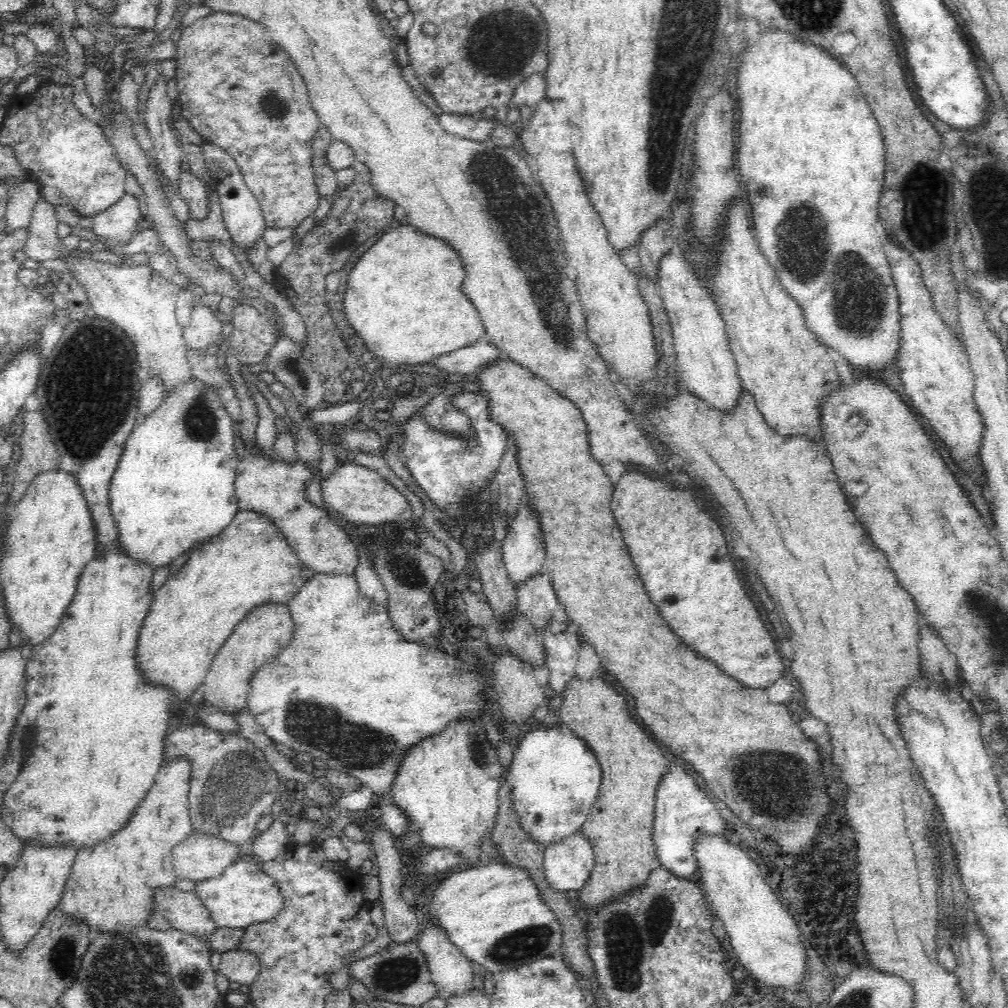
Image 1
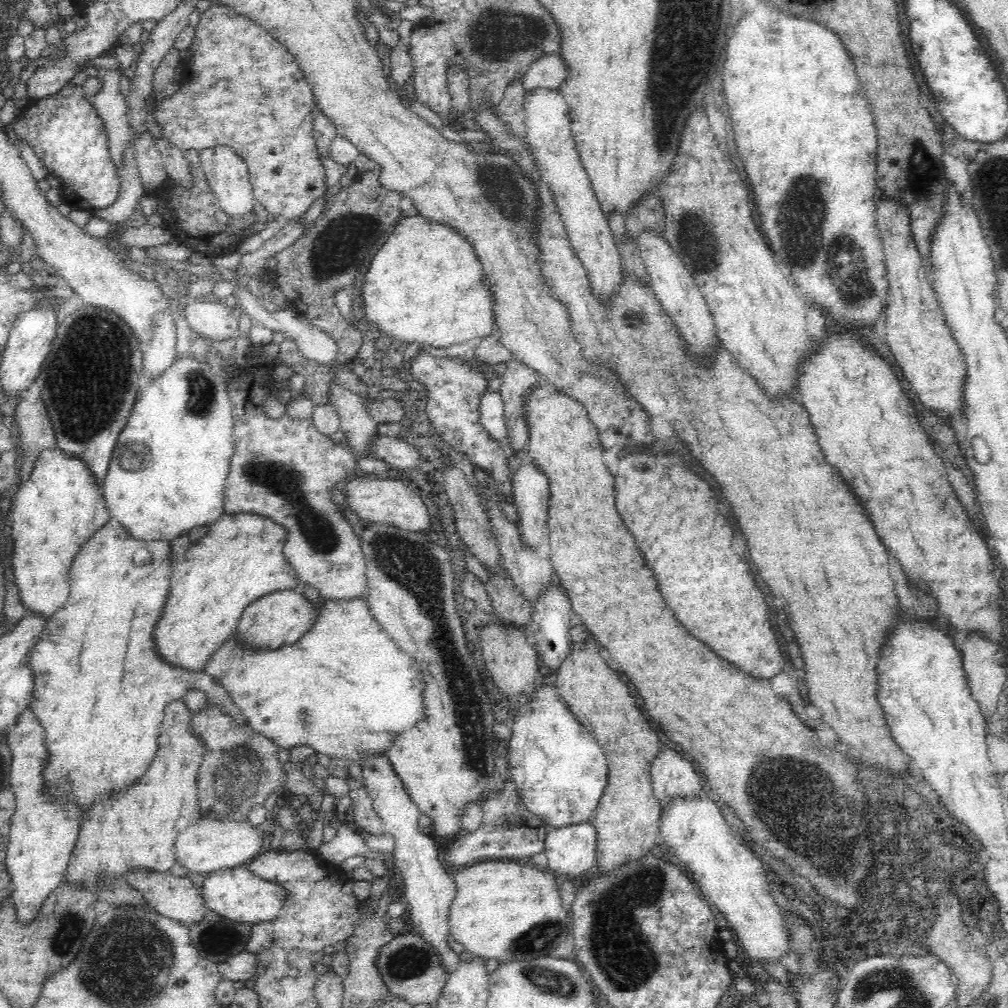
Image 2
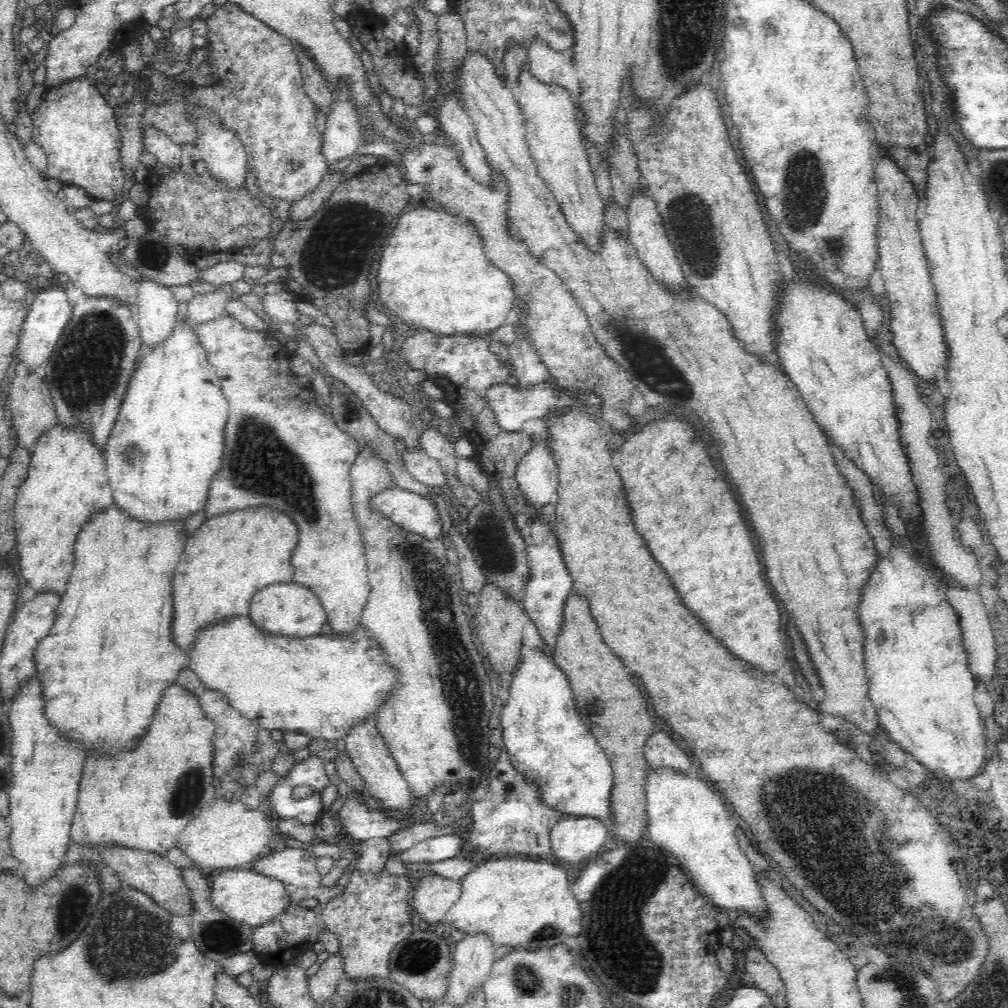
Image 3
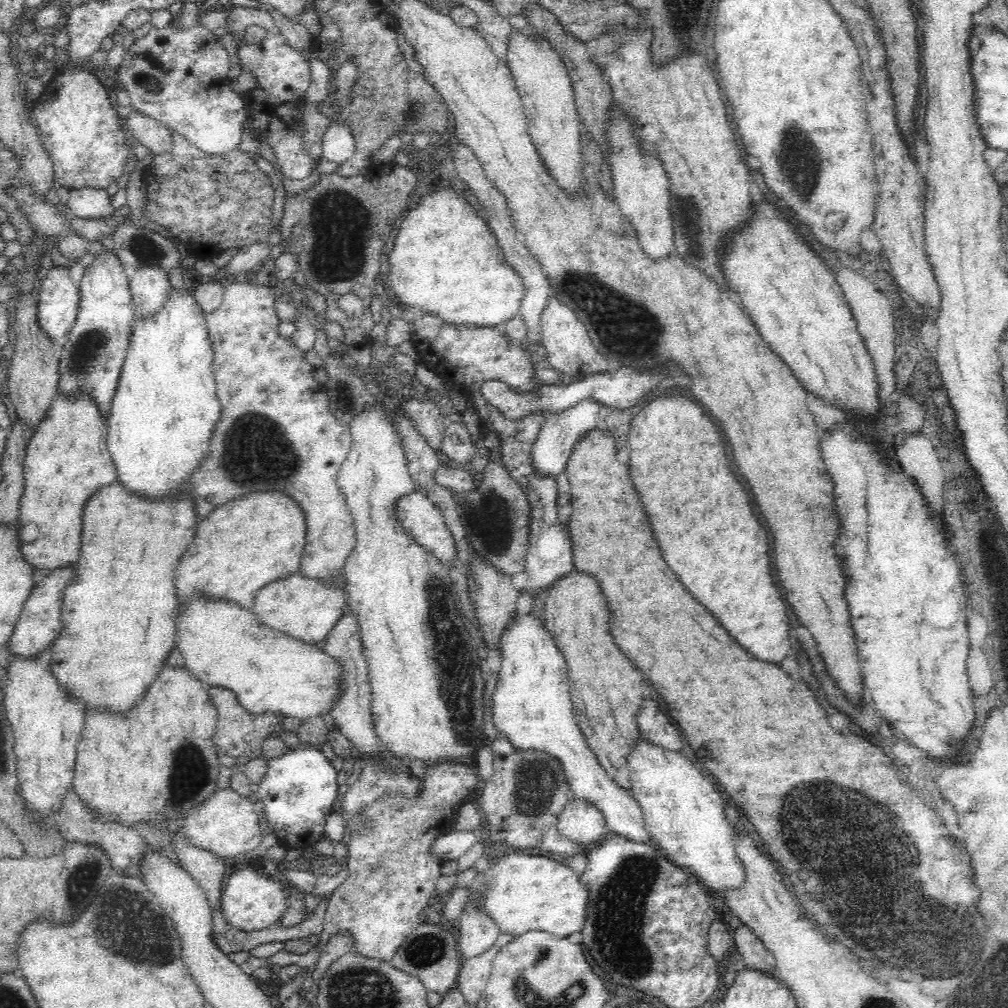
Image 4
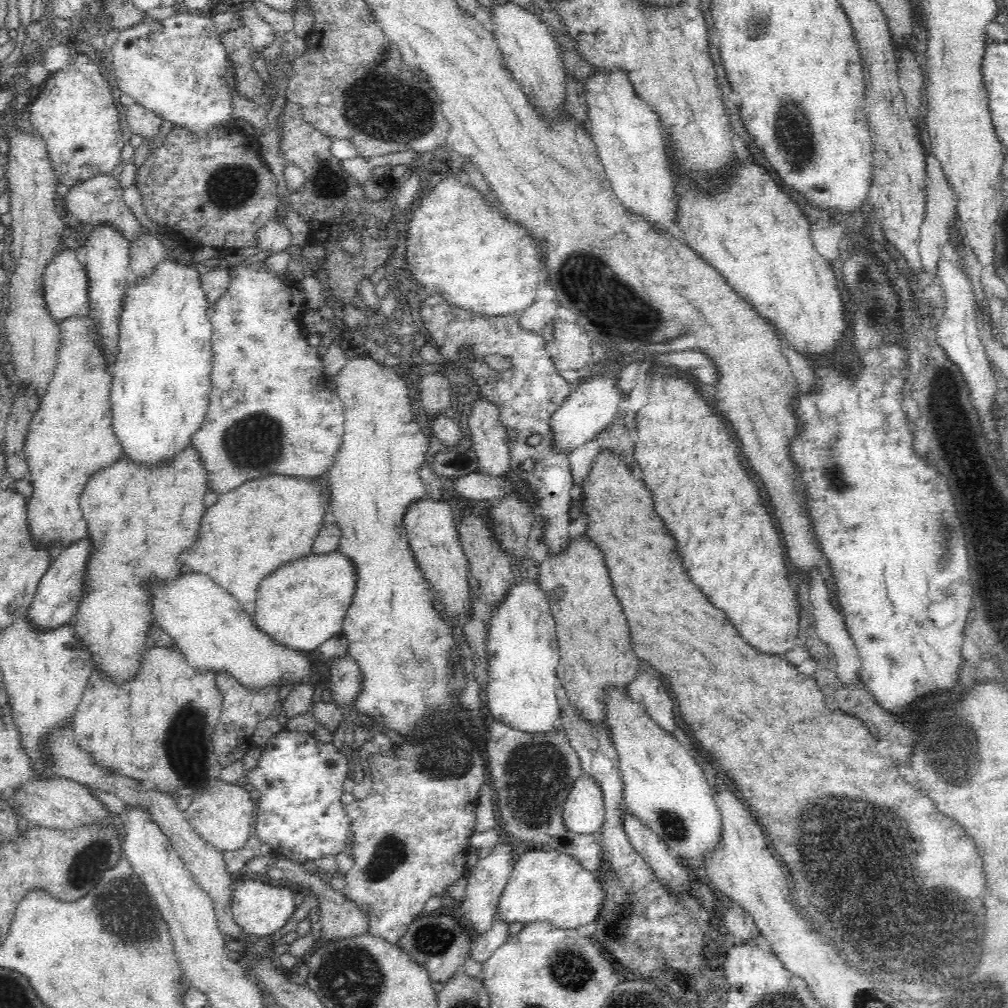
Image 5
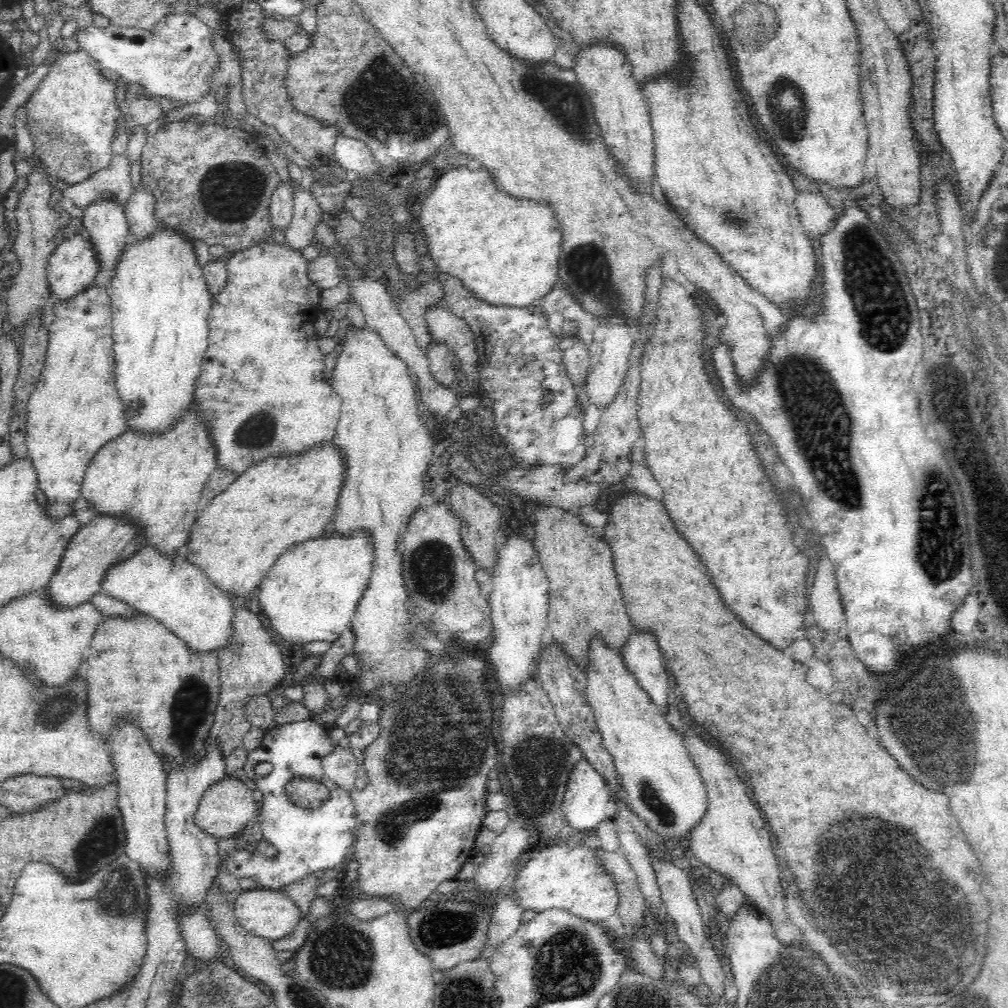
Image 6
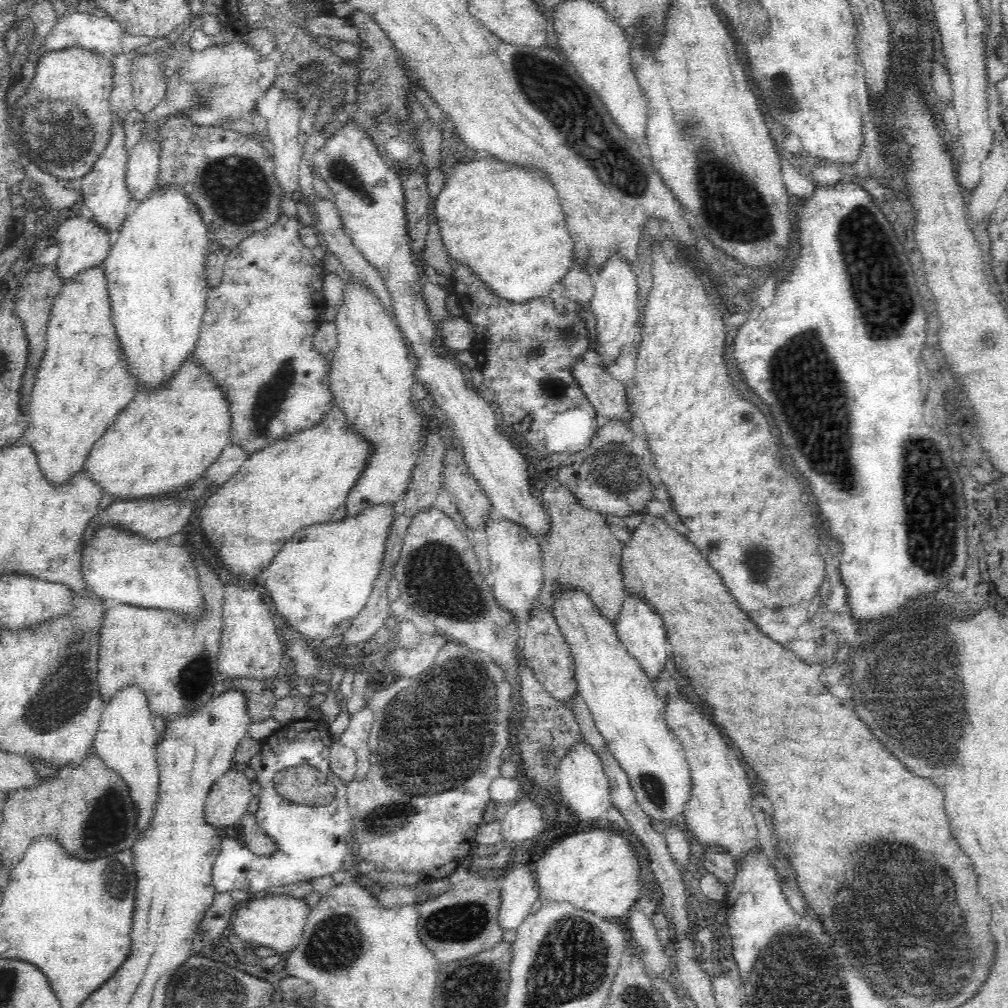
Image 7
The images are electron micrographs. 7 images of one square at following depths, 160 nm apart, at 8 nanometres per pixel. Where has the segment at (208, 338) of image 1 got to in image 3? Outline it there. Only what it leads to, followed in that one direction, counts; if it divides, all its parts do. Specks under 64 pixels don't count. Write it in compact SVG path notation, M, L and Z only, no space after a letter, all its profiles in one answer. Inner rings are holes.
M217 288L208 294L198 294L187 302L187 316L197 325L211 321L220 313L226 312L228 293L223 288Z

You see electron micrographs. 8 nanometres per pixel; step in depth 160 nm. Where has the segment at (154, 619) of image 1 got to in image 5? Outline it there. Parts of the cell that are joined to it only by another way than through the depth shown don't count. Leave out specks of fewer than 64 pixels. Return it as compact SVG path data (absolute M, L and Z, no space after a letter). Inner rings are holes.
M328 473L314 480L264 474L221 494L218 502L206 510L197 539L181 555L180 573L208 574L253 617L262 576L266 578L274 568L312 551L314 540L324 526L324 516L330 511L327 477Z

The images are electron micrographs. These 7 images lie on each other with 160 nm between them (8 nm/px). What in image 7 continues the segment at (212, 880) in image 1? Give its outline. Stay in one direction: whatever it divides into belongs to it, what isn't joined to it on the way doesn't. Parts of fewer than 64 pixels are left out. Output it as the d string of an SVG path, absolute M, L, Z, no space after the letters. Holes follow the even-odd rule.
M284 893L272 894L265 897L252 898L237 908L236 917L230 925L230 932L254 947L265 946L272 948L276 955L285 957L299 946L302 939L307 917L311 914L306 900Z

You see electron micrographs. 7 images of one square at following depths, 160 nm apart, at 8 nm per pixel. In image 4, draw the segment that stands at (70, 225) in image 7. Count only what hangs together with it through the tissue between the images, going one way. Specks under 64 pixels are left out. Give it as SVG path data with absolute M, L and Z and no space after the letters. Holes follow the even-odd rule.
M53 265L41 280L38 299L38 323L62 350L64 336L75 323L80 293L70 278L70 268Z

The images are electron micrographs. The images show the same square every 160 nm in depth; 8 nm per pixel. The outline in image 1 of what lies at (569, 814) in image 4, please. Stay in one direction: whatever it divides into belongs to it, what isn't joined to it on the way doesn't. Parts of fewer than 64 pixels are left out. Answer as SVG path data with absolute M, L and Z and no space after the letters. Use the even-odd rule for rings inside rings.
M581 829L545 846L543 865L546 879L558 890L580 890L595 865L592 843Z

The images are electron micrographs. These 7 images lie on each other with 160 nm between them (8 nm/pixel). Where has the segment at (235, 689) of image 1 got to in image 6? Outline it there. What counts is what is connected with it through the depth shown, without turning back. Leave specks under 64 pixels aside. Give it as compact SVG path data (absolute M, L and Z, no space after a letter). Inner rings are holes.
M360 527L347 535L334 530L329 535L324 532L320 538L298 542L286 549L276 559L270 572L258 586L258 604L267 618L272 630L275 630L290 644L307 642L334 642L345 628L352 623L352 616L358 608L358 601L369 586L374 564L374 539L372 531Z

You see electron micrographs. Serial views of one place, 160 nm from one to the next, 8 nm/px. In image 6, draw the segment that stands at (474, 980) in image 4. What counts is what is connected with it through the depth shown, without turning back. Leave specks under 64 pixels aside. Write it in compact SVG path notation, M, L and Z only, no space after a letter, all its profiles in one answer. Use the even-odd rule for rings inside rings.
M514 894L498 896L493 901L493 905L487 947L501 945L512 937L523 924L522 914L525 912L524 907L518 901L518 897Z

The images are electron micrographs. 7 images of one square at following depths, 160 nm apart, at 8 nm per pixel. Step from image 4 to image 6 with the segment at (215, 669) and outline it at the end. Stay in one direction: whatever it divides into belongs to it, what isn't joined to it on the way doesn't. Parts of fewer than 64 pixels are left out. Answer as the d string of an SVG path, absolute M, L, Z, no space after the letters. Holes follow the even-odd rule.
M144 547L109 566L100 582L101 592L154 617L194 651L219 648L231 635L233 603L201 569L179 555L164 555L158 547Z

